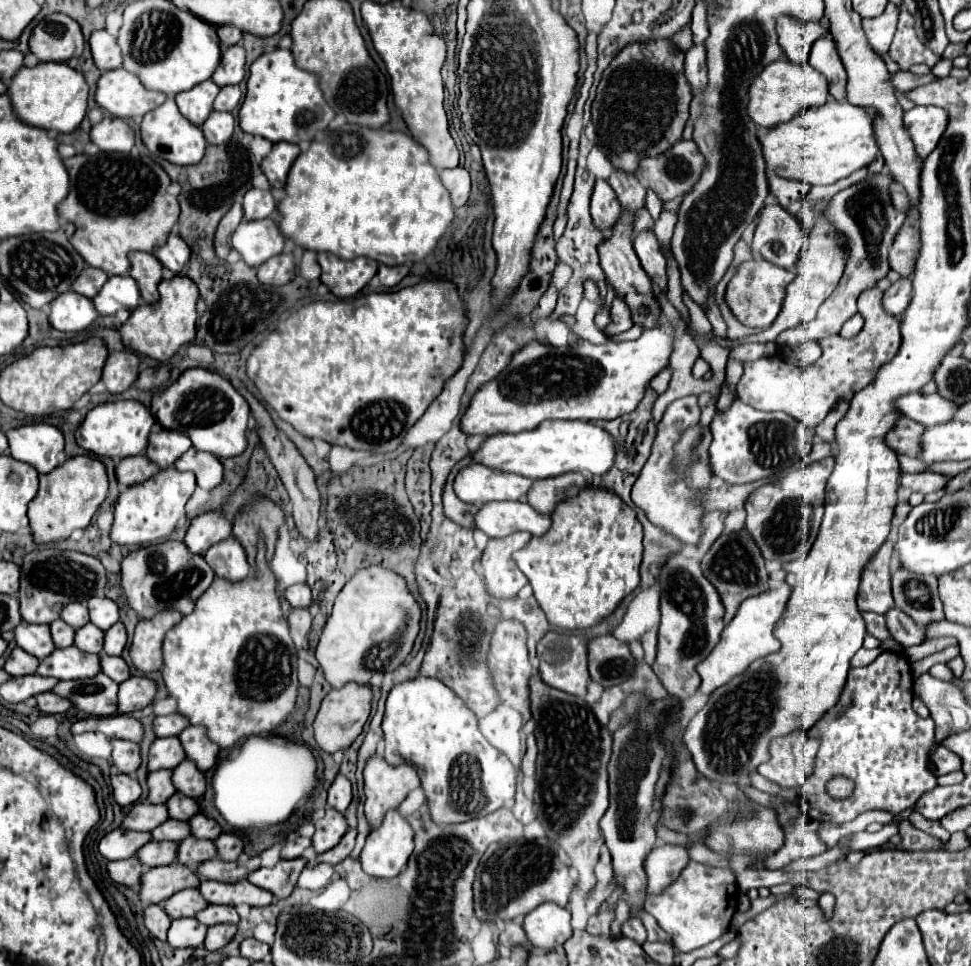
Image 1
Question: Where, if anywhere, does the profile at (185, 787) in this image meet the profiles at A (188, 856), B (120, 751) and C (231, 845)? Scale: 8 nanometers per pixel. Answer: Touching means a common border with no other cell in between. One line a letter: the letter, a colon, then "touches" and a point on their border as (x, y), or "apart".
A: apart
B: apart
C: apart

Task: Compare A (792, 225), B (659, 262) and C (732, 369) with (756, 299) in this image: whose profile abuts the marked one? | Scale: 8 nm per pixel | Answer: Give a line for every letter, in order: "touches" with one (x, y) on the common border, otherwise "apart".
A: touches (782, 267)
B: apart
C: apart

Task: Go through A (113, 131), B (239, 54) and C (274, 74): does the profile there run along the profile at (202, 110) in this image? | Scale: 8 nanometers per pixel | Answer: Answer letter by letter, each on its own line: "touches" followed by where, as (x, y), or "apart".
A: apart
B: touches (215, 83)
C: apart

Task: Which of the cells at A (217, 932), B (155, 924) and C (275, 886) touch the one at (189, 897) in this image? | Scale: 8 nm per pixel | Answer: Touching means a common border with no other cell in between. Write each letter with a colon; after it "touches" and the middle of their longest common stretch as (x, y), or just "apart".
A: apart
B: touches (166, 912)
C: apart

